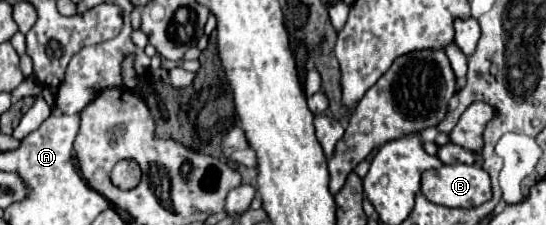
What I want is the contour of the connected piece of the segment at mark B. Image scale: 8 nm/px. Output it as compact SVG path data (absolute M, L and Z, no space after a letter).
M451 164L441 166L439 170L425 170L421 176L421 192L433 204L449 208L475 208L491 198L491 180L489 174L477 164Z

